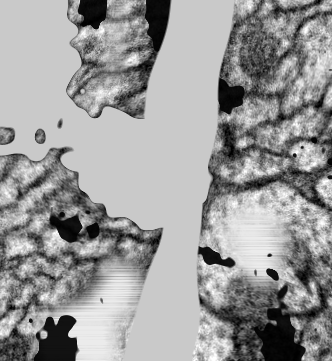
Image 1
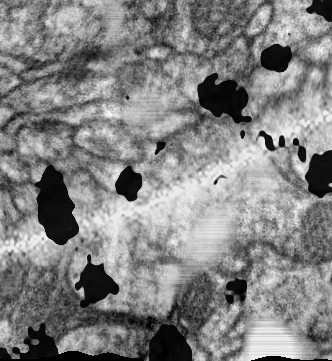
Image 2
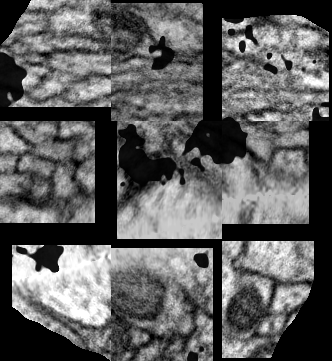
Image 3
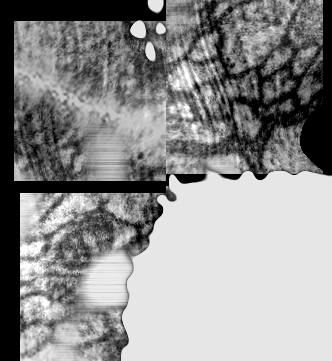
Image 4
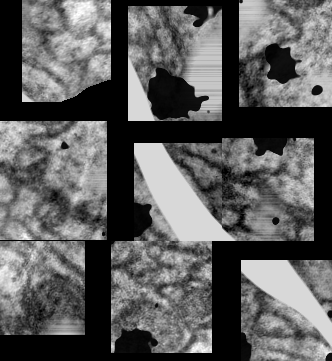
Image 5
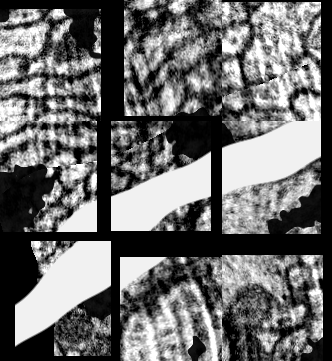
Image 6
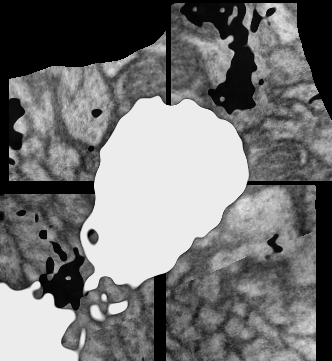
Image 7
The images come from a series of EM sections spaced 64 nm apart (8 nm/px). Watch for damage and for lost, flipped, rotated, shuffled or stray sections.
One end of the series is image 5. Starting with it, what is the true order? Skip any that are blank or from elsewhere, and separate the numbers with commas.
5, 3, 4, 6, 1, 7, 2

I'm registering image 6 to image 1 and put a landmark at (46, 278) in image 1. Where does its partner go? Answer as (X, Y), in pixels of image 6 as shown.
(65, 211)

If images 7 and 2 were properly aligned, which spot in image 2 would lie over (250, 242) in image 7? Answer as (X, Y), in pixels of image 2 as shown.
(130, 265)

